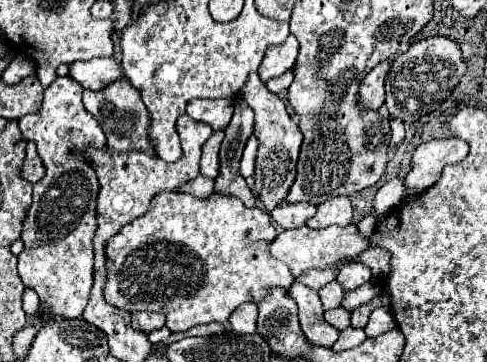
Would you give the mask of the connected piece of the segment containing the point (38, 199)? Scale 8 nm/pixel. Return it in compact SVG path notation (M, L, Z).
M67 76L55 78L45 88L41 110L19 118L25 140L37 144L45 166L45 178L33 186L33 202L21 232L25 248L17 256L19 278L25 288L31 288L39 296L39 310L35 314L43 322L55 316L81 318L89 300L89 284L93 284L93 232L97 230L95 200L99 184L93 166L87 164L83 156L73 156L71 152L81 152L89 144L97 148L105 146L105 134L97 120L85 112L81 92L83 88Z

